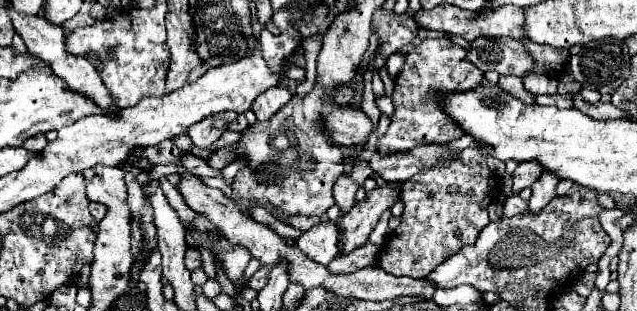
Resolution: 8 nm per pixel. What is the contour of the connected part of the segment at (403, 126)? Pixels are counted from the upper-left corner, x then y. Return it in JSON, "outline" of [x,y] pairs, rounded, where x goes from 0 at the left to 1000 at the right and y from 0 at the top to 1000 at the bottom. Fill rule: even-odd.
{"outline":[[[705,122],[664,129],[661,148],[636,174],[636,212],[620,257],[617,334],[620,360],[604,437],[592,476],[598,489],[639,489],[667,457],[708,457],[730,431],[730,418],[695,354],[695,302],[746,289],[758,257],[758,232],[733,193],[733,167]]]}

